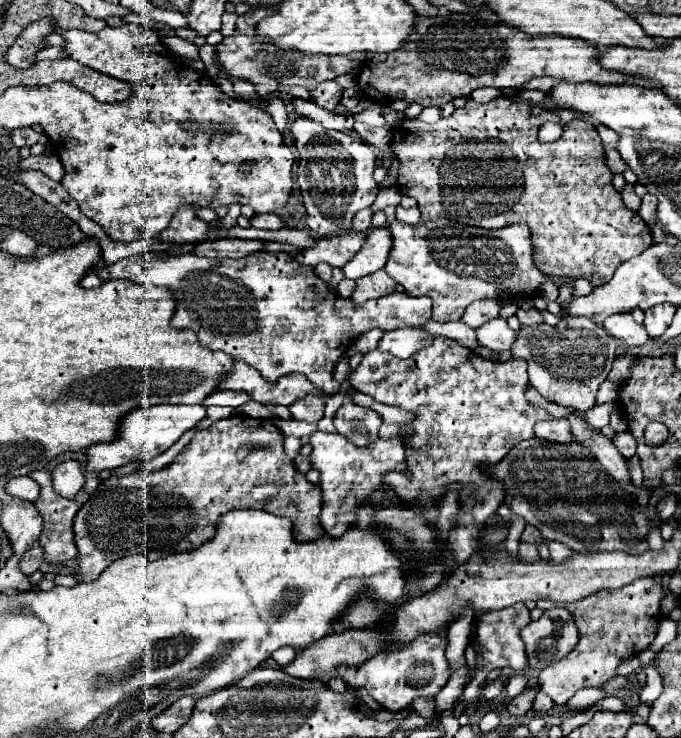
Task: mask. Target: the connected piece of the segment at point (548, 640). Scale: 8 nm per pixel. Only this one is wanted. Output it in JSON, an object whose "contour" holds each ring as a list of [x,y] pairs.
{"contour":[[[565,607],[543,611],[541,619],[531,621],[521,631],[521,637],[527,647],[529,667],[537,671],[563,659],[579,641],[573,615]]]}

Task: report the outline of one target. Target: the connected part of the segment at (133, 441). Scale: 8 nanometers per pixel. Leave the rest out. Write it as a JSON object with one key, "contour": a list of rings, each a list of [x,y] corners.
{"contour":[[[155,405],[151,409],[135,409],[123,417],[119,437],[111,443],[99,443],[87,449],[87,471],[103,471],[127,465],[131,461],[149,461],[163,451],[167,451],[179,437],[193,429],[201,419],[205,419],[203,405]]]}

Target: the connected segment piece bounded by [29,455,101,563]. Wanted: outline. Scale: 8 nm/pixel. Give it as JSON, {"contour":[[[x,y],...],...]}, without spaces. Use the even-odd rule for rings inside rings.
{"contour":[[[61,455],[53,459],[46,466],[46,469],[33,471],[33,473],[29,475],[29,477],[35,479],[35,481],[39,483],[39,487],[41,487],[41,493],[39,493],[39,499],[35,501],[35,507],[37,507],[39,515],[43,517],[43,531],[41,531],[39,541],[41,541],[41,547],[45,549],[45,559],[47,559],[49,563],[63,563],[63,561],[67,561],[67,559],[75,559],[75,557],[77,557],[77,549],[75,549],[75,543],[73,543],[73,529],[71,529],[73,517],[75,517],[75,513],[79,511],[79,507],[91,497],[91,493],[97,489],[97,485],[101,483],[101,479],[99,479],[97,473],[87,473],[87,475],[85,475],[87,481],[85,481],[83,489],[77,493],[77,497],[75,497],[73,501],[69,501],[69,499],[57,495],[55,489],[53,489],[53,485],[51,485],[51,472],[60,463]]]}

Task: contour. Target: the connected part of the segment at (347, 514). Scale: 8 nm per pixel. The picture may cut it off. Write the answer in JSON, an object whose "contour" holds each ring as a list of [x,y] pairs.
{"contour":[[[317,431],[311,435],[313,445],[313,467],[321,473],[321,489],[323,489],[323,511],[319,517],[321,527],[331,537],[341,537],[347,529],[355,523],[355,509],[361,505],[367,505],[371,499],[371,493],[375,489],[383,489],[385,475],[389,471],[399,471],[405,477],[411,479],[411,473],[405,463],[405,447],[401,437],[389,437],[389,439],[375,439],[367,447],[357,447],[349,443],[339,433],[323,433]]]}

